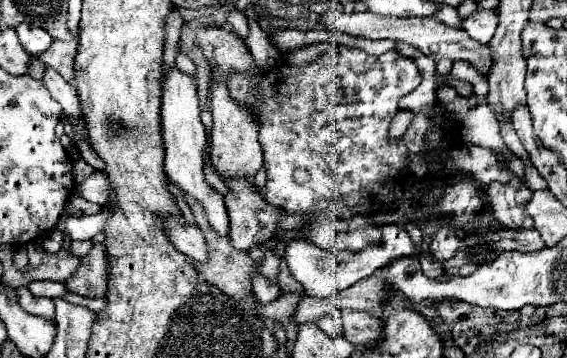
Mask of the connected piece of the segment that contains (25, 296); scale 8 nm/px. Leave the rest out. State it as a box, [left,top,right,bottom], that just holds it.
[18,287,54,321]

